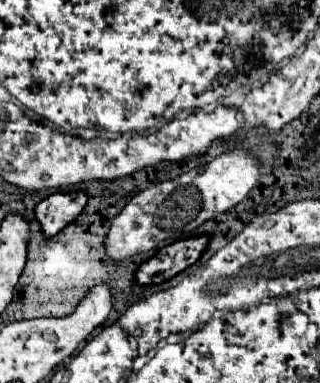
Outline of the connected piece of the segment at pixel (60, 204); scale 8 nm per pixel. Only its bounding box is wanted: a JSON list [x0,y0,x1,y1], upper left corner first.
[36,191,88,239]

